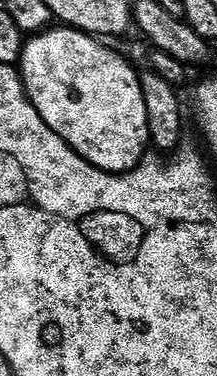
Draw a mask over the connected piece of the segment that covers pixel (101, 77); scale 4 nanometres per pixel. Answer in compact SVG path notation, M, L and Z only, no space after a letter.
M56 25L51 29L41 31L39 34L33 34L25 42L24 52L20 55L18 70L20 80L24 82L24 92L28 95L29 101L34 105L34 109L38 109L42 121L46 121L46 125L50 125L50 129L54 133L58 133L58 137L62 137L62 141L70 144L87 163L94 165L98 170L109 171L112 175L123 175L125 171L132 171L139 165L145 158L144 147L149 146L146 104L143 101L142 85L140 84L138 71L135 71L118 52L111 51L110 48L103 47L100 43L103 42L99 38L87 35L84 31L78 31L76 28L67 25Z

